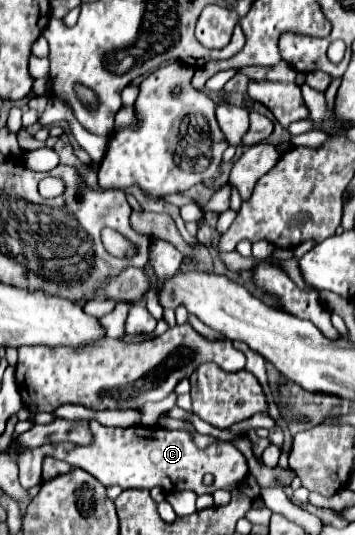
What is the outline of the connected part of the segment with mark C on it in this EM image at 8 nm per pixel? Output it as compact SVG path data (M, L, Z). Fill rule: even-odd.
M91 420L93 442L79 446L73 442L45 444L37 450L21 450L19 458L19 484L23 488L33 488L41 482L41 466L47 456L55 460L65 460L73 468L81 468L95 476L103 486L119 484L121 488L147 488L161 486L165 492L173 490L193 490L195 494L213 494L217 488L237 488L247 476L247 460L233 446L215 442L207 448L197 448L193 434L187 430L163 430L159 426L129 426L129 428L107 428ZM213 474L213 484L203 484L203 476Z

